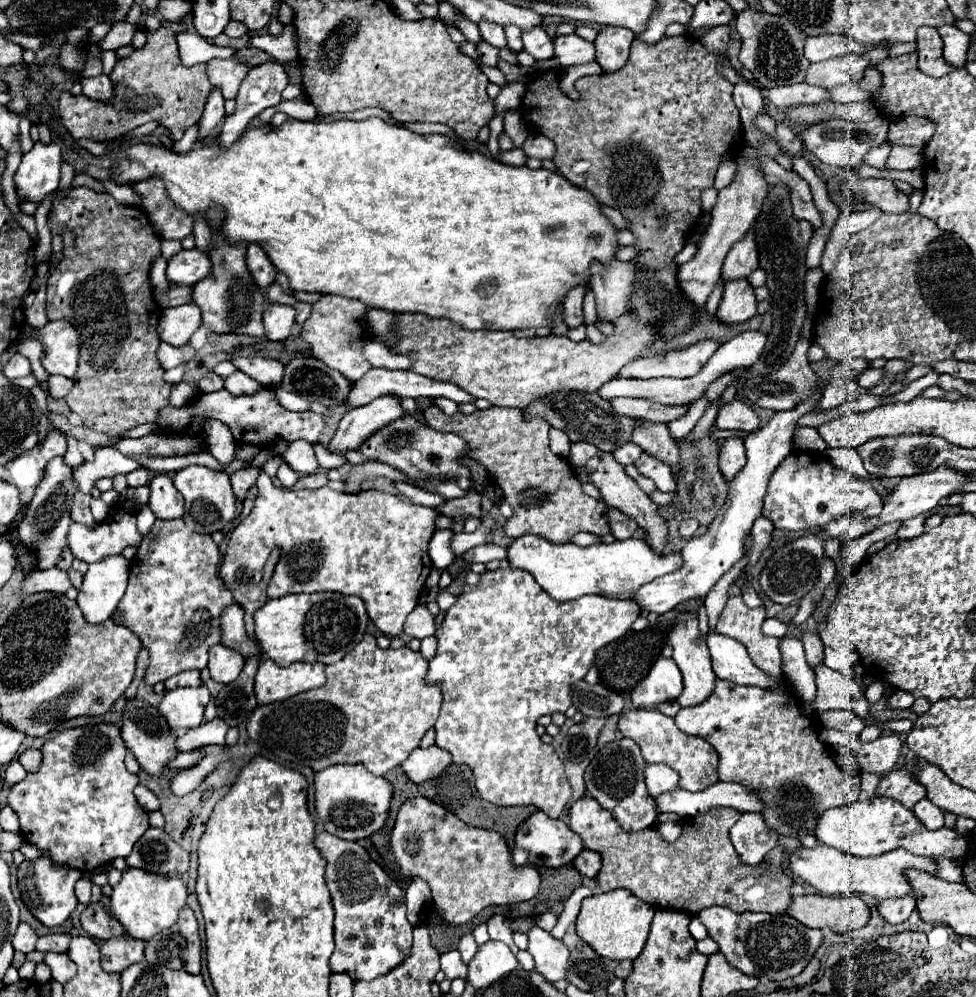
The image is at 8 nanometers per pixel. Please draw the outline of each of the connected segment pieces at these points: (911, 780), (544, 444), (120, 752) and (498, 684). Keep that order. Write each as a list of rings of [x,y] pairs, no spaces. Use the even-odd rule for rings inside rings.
[[[908,757],[900,769],[896,769],[890,775],[886,775],[884,779],[880,779],[876,795],[896,799],[906,809],[912,809],[916,805],[916,801],[926,797],[926,789],[916,781],[916,763],[918,763],[916,757]]]
[[[436,405],[428,407],[424,417],[430,427],[462,435],[466,443],[472,443],[472,455],[476,455],[476,461],[488,469],[490,477],[504,491],[504,499],[514,509],[514,515],[504,525],[504,533],[508,537],[516,539],[522,535],[538,535],[550,543],[570,543],[572,537],[580,531],[594,533],[598,537],[612,533],[608,505],[582,491],[580,481],[576,479],[576,473],[568,469],[566,459],[560,459],[554,453],[544,457],[542,451],[550,451],[550,425],[544,419],[526,419],[524,411],[520,409],[502,407],[474,411],[472,415],[456,413],[448,417]]]
[[[96,723],[76,729],[62,729],[56,733],[56,737],[44,743],[42,755],[44,759],[40,769],[36,773],[28,773],[24,781],[10,789],[8,795],[8,805],[20,819],[22,837],[56,863],[80,871],[92,871],[98,865],[112,863],[116,857],[126,857],[150,825],[148,813],[138,805],[132,793],[132,789],[138,785],[138,777],[128,773],[124,767],[126,745],[122,741],[120,727],[116,723]]]
[[[496,569],[496,571],[486,571],[480,579],[478,585],[464,585],[462,591],[458,593],[456,603],[444,613],[444,621],[440,625],[440,629],[436,631],[436,639],[438,639],[438,651],[434,655],[434,659],[430,661],[428,667],[428,675],[426,679],[430,683],[440,683],[442,685],[442,709],[440,709],[440,717],[436,721],[436,745],[440,749],[446,749],[452,753],[454,763],[464,763],[472,769],[474,773],[474,781],[476,781],[476,789],[480,793],[482,799],[494,803],[494,805],[536,805],[538,809],[542,809],[548,817],[556,819],[560,817],[562,809],[566,807],[568,799],[570,799],[570,785],[566,781],[564,775],[564,767],[562,761],[558,759],[556,751],[552,745],[544,745],[540,741],[538,735],[534,735],[536,729],[536,719],[540,715],[546,713],[566,713],[566,709],[572,705],[572,685],[582,681],[584,675],[588,673],[588,669],[594,665],[596,661],[596,653],[606,647],[608,643],[620,639],[636,621],[636,617],[640,615],[640,607],[636,605],[636,601],[618,601],[618,599],[604,599],[604,595],[584,595],[576,601],[568,601],[568,603],[556,603],[552,597],[548,597],[544,593],[544,589],[534,581],[534,577],[528,571],[520,571],[520,569]]]

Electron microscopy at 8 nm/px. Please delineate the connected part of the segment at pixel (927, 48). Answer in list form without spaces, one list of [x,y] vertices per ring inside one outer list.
[[[920,27],[916,43],[918,43],[920,71],[932,77],[940,77],[954,69],[954,67],[948,67],[942,59],[942,39],[936,27]]]

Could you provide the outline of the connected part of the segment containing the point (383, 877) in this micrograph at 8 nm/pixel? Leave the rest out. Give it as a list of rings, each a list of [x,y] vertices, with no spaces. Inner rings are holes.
[[[324,831],[316,835],[316,847],[328,861],[326,885],[336,911],[336,949],[330,957],[330,969],[334,973],[348,973],[354,981],[370,981],[392,971],[408,957],[412,945],[412,925],[406,921],[402,887],[392,881],[356,841],[344,841]]]

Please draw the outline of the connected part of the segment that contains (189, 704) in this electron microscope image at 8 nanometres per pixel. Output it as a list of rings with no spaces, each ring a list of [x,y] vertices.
[[[176,687],[172,691],[164,691],[162,703],[158,705],[158,711],[164,715],[168,725],[178,729],[194,729],[202,723],[204,707],[210,701],[210,691],[200,687]]]

